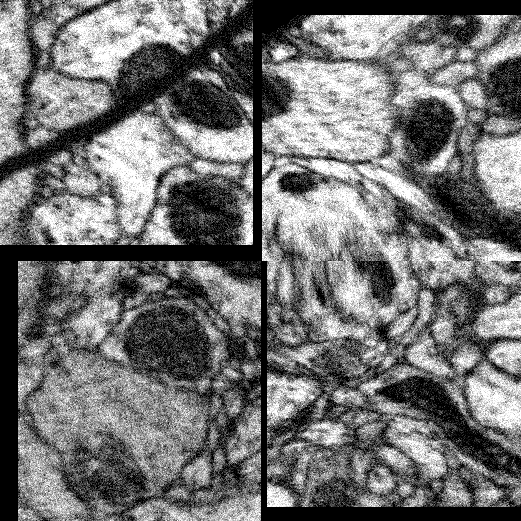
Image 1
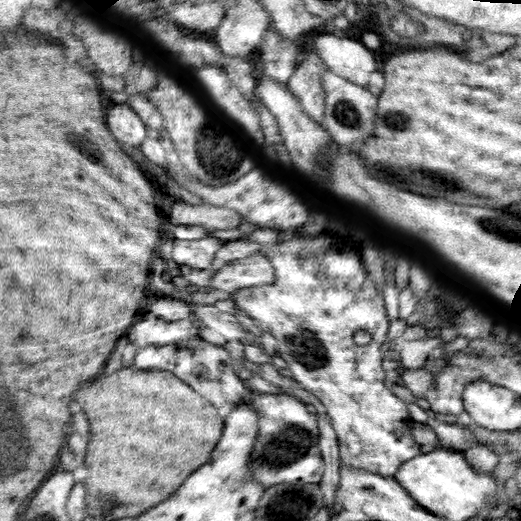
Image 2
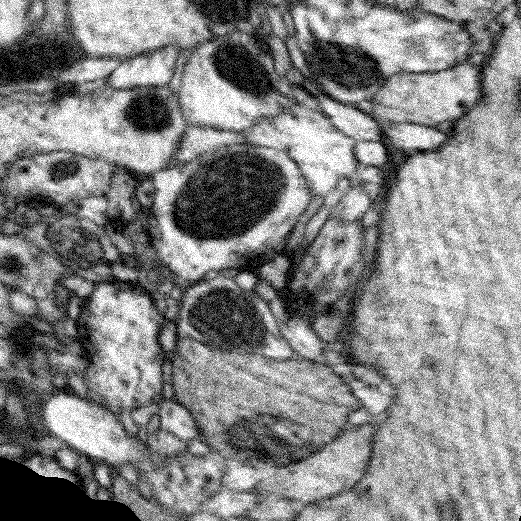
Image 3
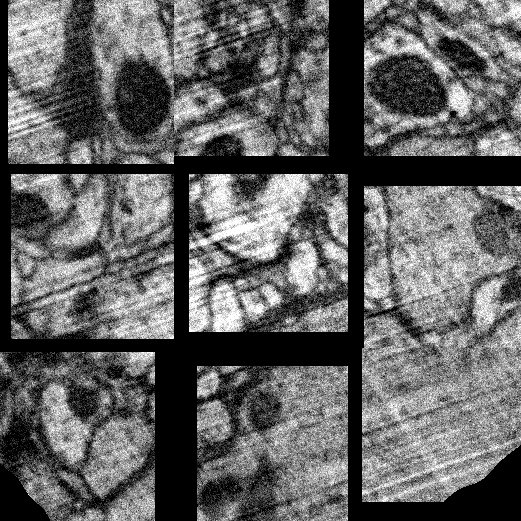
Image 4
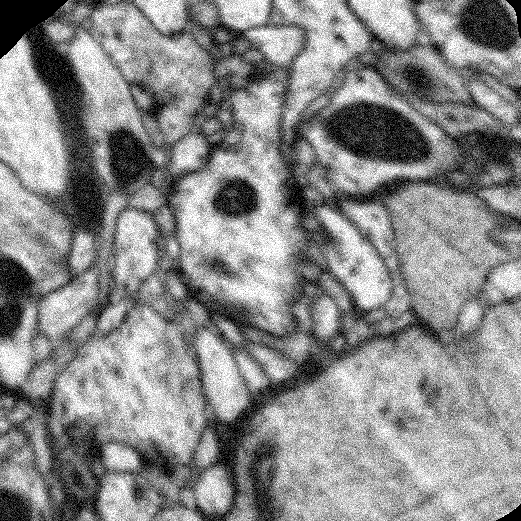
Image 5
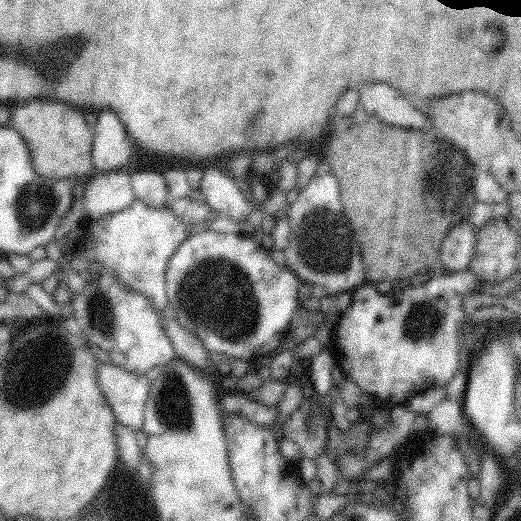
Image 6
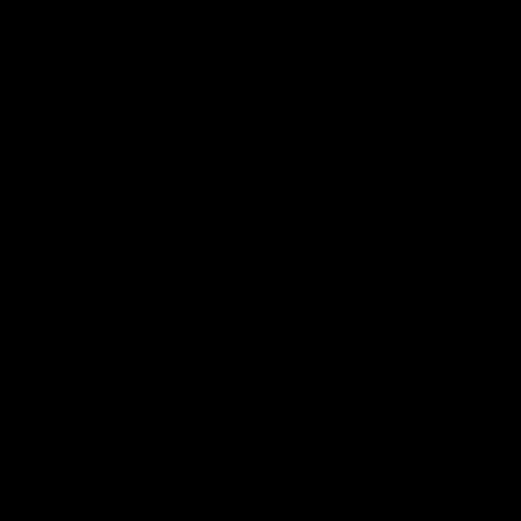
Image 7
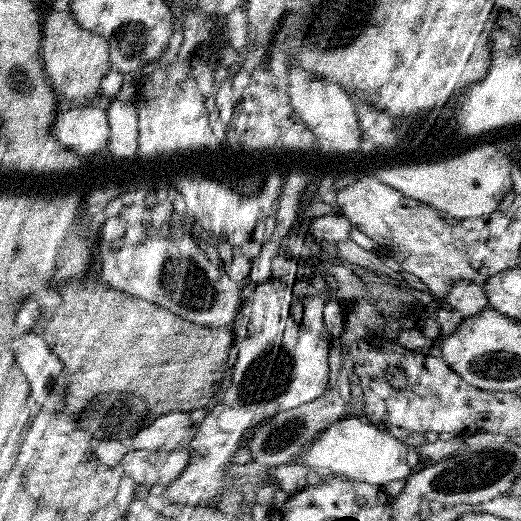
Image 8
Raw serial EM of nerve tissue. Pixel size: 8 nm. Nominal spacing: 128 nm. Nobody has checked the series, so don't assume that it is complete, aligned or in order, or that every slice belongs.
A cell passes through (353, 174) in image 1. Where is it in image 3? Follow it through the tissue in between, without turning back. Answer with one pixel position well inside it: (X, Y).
(159, 66)

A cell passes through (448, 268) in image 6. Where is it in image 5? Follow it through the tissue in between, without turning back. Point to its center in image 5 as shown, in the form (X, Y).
(508, 198)

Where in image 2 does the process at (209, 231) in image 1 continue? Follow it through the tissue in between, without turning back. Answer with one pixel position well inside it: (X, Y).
(312, 319)

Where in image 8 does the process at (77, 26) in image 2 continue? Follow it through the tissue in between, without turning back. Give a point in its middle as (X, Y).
(79, 61)

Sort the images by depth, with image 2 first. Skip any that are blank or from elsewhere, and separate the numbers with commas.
2, 5, 4, 8, 6, 3, 1

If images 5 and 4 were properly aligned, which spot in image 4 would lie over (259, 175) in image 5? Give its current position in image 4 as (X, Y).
(254, 123)

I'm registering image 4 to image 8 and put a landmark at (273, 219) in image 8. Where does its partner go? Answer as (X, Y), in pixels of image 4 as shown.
(243, 125)

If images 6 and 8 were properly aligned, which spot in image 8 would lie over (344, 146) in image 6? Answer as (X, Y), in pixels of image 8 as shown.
(74, 303)

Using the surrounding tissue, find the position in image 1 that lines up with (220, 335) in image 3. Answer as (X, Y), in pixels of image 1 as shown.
(170, 364)

